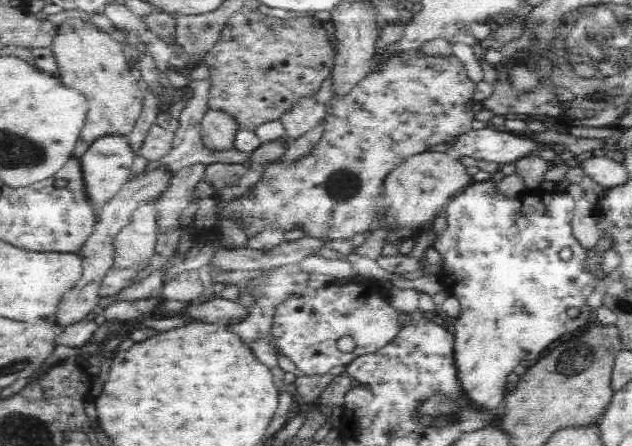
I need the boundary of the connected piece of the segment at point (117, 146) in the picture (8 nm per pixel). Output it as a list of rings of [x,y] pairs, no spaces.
[[[109,132],[97,136],[91,143],[85,153],[82,155],[81,164],[83,164],[83,176],[93,202],[99,207],[103,207],[109,199],[111,199],[127,180],[131,178],[131,165],[135,163],[135,157],[138,152],[135,152],[129,136],[123,132]]]

